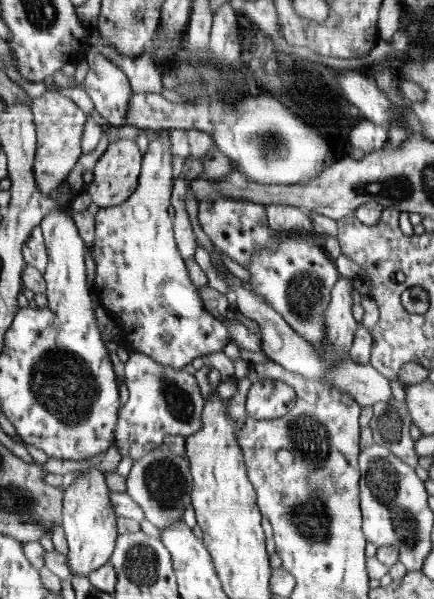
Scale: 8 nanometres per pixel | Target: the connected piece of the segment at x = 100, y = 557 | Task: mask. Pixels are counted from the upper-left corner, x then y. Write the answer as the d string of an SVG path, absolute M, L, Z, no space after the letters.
M95 466L85 472L80 470L78 474L80 477L64 491L63 519L60 522L68 543L67 563L70 573L88 577L92 571L109 562L119 537L116 537L116 515L108 499L104 475Z

